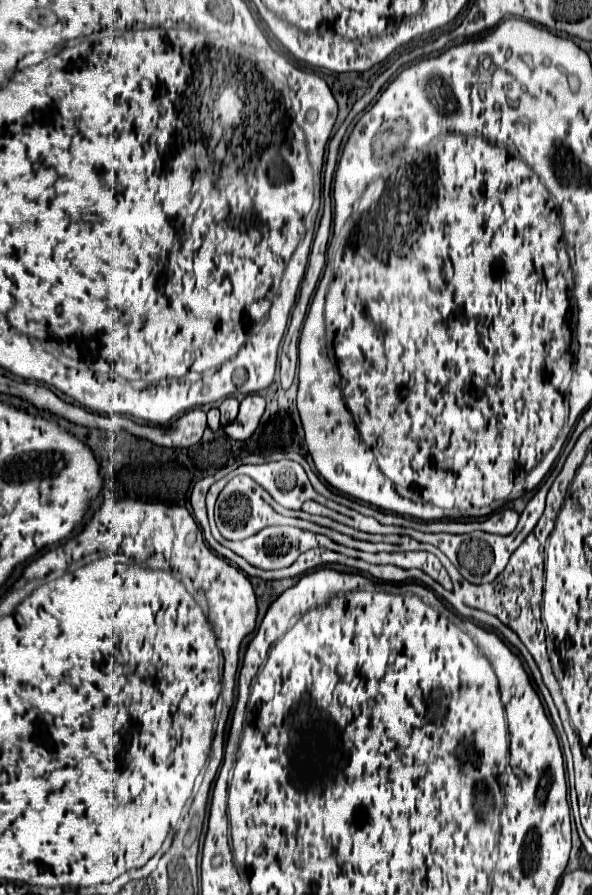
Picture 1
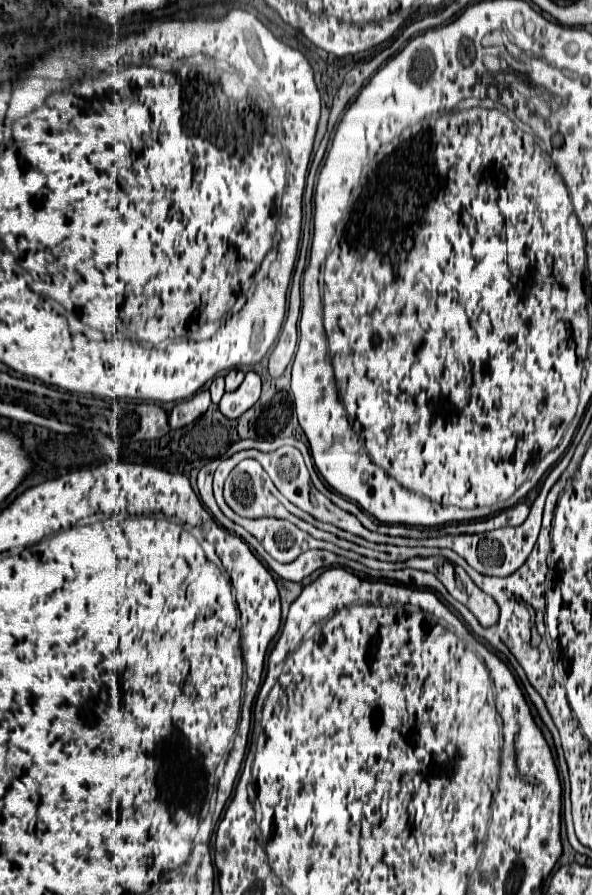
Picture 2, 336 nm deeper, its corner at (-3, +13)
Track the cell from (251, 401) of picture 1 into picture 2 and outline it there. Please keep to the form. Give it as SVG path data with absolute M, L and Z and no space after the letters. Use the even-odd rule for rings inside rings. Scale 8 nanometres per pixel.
M249 371L239 389L223 395L219 409L227 419L237 419L257 403L259 395L261 395L261 377L255 371Z

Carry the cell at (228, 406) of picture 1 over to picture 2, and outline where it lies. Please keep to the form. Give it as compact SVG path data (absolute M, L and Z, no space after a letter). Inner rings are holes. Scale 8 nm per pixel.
M231 369L225 375L225 391L235 391L243 383L243 377L245 377L245 373L241 369Z

